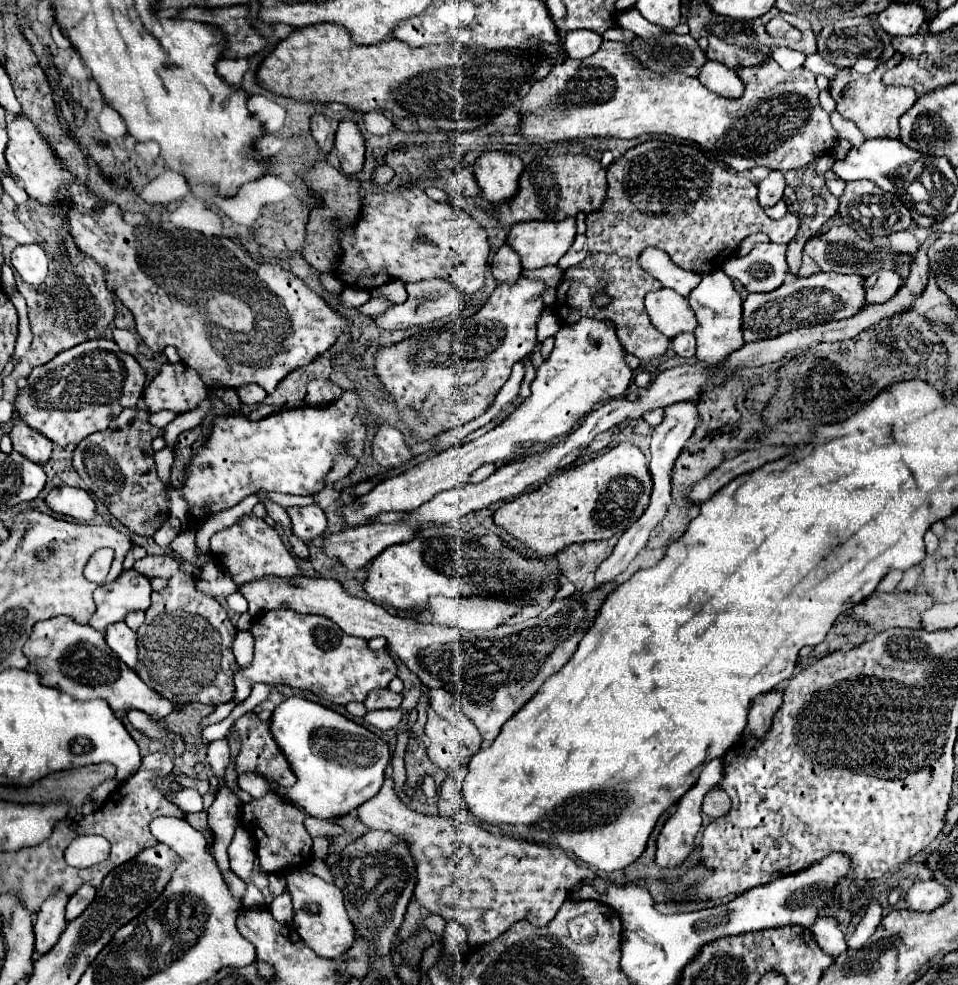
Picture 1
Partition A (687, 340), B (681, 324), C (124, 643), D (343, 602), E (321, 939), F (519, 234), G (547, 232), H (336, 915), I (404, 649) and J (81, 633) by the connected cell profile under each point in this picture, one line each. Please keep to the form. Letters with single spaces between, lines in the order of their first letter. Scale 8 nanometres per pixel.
A
B
C
D I
E H
F G
J

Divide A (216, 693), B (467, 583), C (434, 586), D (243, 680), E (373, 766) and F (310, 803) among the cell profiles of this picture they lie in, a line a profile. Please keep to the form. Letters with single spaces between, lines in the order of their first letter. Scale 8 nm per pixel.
A
B C
D
E F

